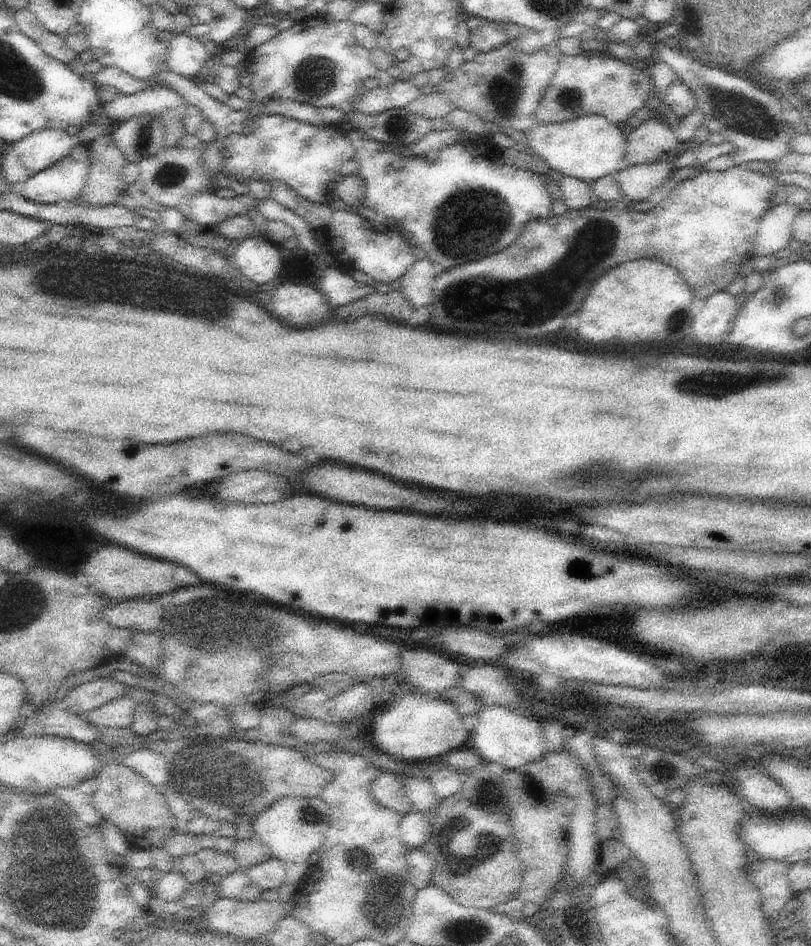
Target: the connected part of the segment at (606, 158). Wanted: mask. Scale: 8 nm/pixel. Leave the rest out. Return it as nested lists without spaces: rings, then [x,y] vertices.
[[[581,116],[561,124],[539,124],[535,130],[527,130],[525,142],[561,176],[577,178],[589,186],[605,176],[613,176],[631,166],[627,160],[627,138],[621,134],[621,126],[611,124],[603,116]]]

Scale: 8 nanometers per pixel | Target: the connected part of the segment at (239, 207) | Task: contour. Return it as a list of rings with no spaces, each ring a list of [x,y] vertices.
[[[209,190],[209,192],[197,194],[191,200],[189,218],[205,228],[217,228],[223,220],[233,216],[247,216],[247,212],[249,212],[247,204],[239,202],[237,196],[225,200],[225,198],[219,198],[215,190]]]

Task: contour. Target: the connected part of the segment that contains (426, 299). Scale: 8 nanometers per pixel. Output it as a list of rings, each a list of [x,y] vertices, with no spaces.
[[[429,258],[415,260],[415,264],[403,274],[401,282],[401,292],[403,296],[413,304],[413,308],[421,306],[431,306],[433,300],[433,264]]]

